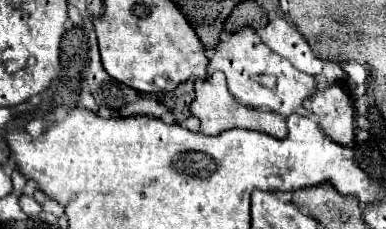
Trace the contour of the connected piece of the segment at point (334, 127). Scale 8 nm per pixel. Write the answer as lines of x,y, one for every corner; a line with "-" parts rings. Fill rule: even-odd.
338,85
314,93
302,107
318,117
318,125
328,139
340,145
354,143
354,109
350,97

